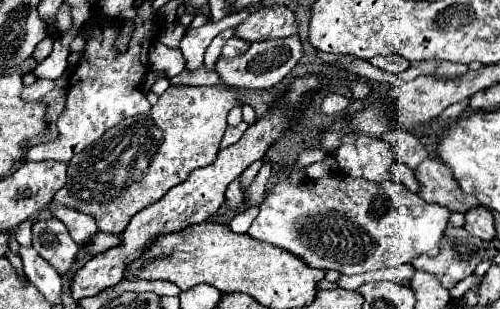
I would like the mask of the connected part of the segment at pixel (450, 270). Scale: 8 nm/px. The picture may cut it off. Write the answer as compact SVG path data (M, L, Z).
M448 225L440 253L436 257L422 255L414 259L414 267L440 279L442 287L452 289L458 281L474 273L474 267L484 259L484 241L470 235L466 229Z

